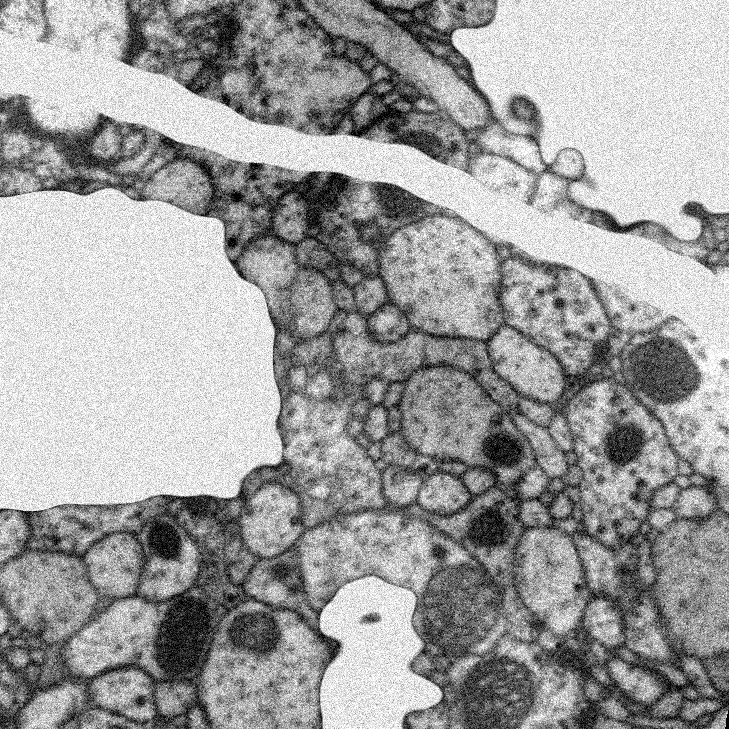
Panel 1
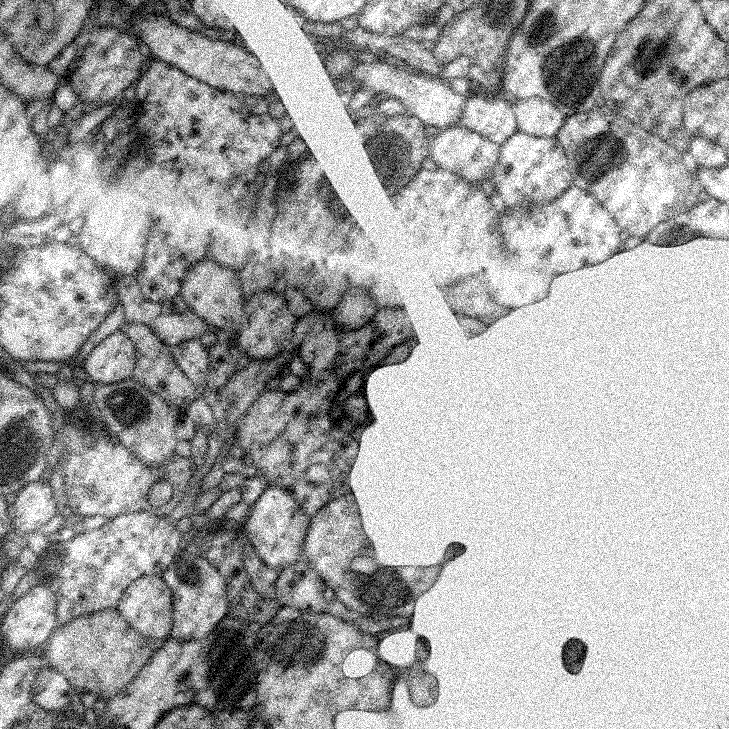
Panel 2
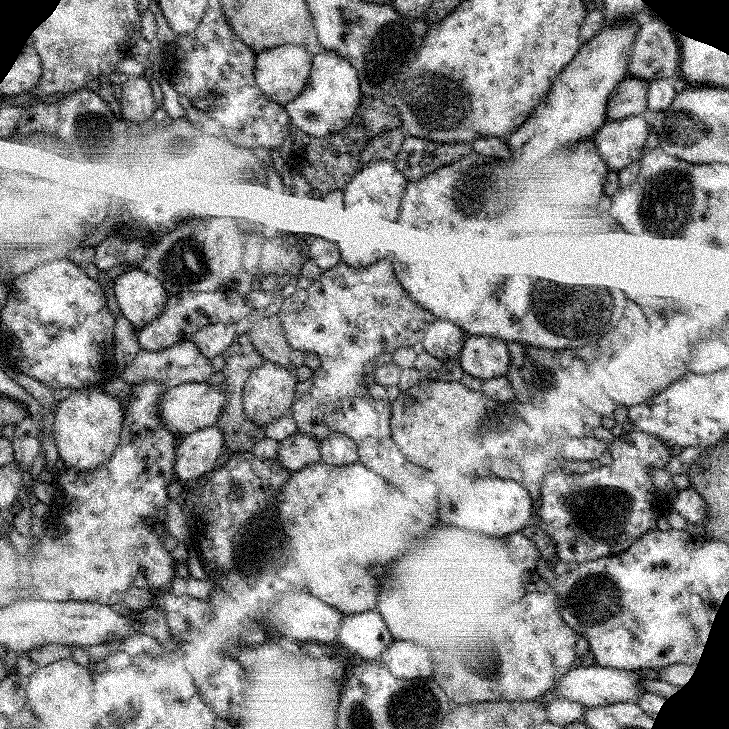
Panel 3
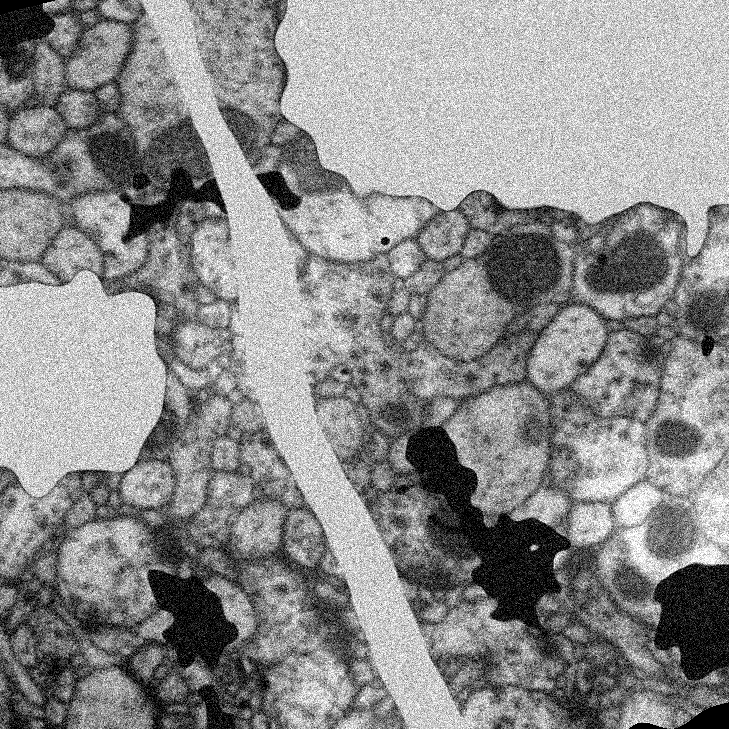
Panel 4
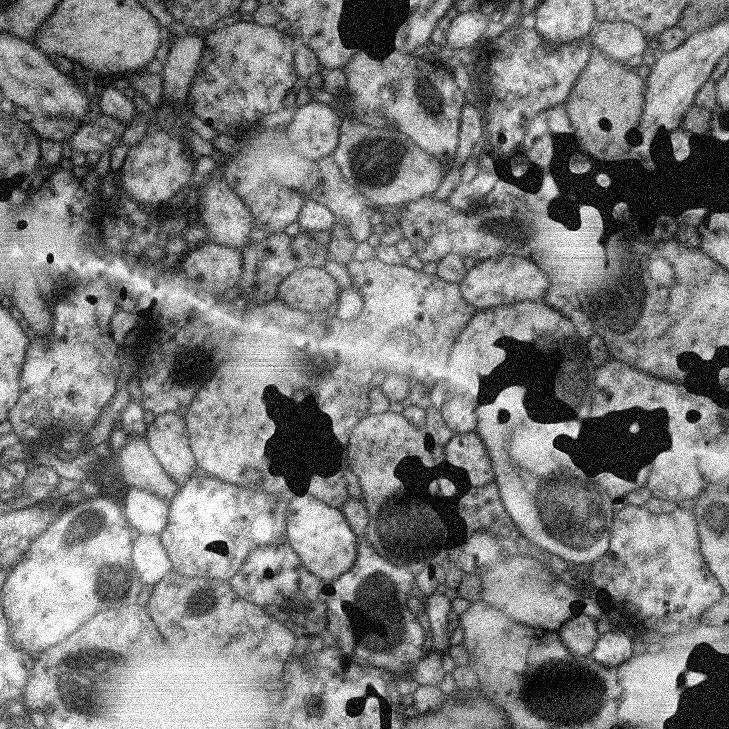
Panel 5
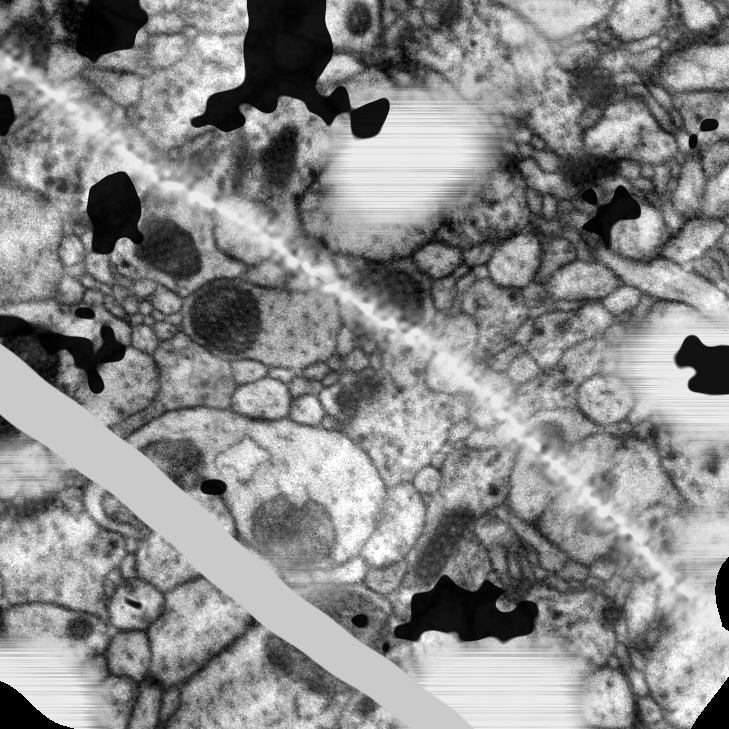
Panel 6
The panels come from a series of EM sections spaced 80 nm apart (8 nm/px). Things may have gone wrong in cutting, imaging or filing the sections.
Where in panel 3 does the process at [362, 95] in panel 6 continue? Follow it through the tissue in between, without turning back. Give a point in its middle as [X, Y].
[303, 616]

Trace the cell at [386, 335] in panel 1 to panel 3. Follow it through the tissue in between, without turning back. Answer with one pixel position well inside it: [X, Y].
[340, 447]

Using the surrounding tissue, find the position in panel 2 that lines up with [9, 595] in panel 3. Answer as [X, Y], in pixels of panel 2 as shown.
[134, 52]

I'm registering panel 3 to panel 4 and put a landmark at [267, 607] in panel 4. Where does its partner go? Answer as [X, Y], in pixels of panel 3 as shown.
[120, 471]

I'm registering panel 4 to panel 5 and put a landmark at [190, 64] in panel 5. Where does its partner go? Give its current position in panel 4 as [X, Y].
[112, 628]

